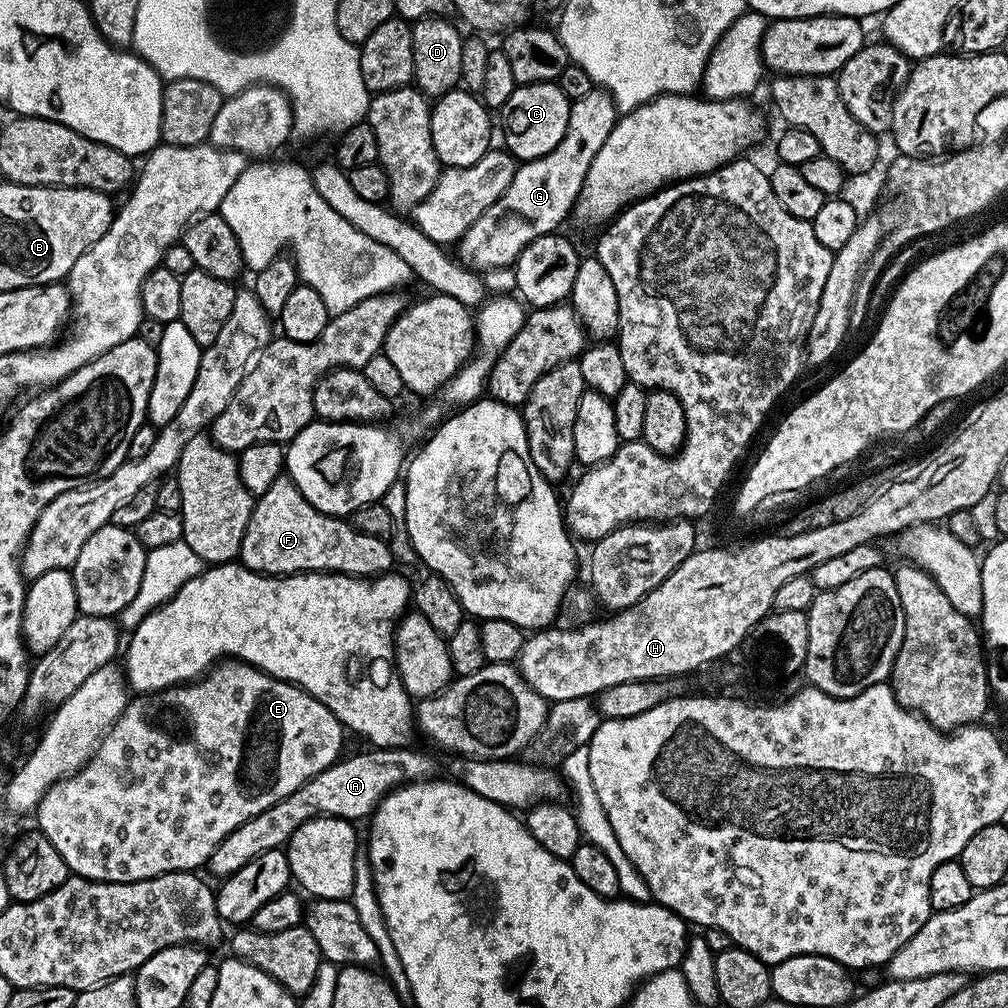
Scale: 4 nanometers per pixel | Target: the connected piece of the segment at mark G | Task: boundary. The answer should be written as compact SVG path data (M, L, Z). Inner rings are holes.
M599 86L592 87L590 94L583 98L571 101L570 122L566 122L562 142L558 142L550 154L525 160L517 167L510 186L502 190L502 198L487 208L482 218L459 240L459 259L476 270L507 268L515 265L522 250L526 250L534 238L553 235L559 229L556 227L573 213L586 174L598 150L602 150L602 142L610 138L617 119L618 109L612 95Z

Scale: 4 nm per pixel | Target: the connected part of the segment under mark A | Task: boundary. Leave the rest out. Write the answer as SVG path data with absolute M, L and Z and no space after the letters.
M415 747L402 748L373 748L368 752L356 752L353 756L345 755L326 770L314 774L294 794L282 798L274 806L262 810L254 818L242 822L221 844L208 859L207 871L212 871L219 878L232 876L246 862L258 858L266 850L284 848L288 839L306 822L319 816L333 816L343 820L360 822L360 819L371 817L376 808L386 798L388 792L399 788L401 784L413 784L419 780L430 780L437 775L436 760L424 752L415 752Z

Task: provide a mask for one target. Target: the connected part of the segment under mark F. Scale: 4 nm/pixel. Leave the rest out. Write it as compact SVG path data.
M282 474L252 505L250 522L242 538L239 563L251 572L263 572L274 576L291 576L298 572L338 572L342 576L383 576L393 571L394 557L389 541L370 538L352 528L347 519L328 516L320 512L298 490L287 474Z

